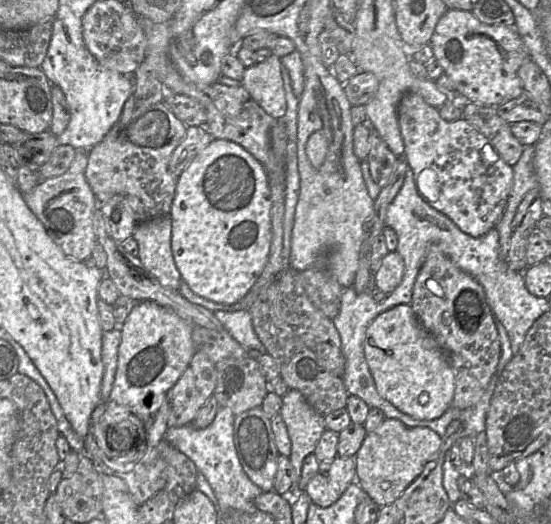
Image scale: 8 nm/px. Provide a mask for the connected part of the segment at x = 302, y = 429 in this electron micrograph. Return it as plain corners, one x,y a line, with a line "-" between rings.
295,389
282,397
279,414
282,416
291,442
289,460
292,465
293,494
301,476
303,460
313,454
317,442
326,430
324,416
318,413

